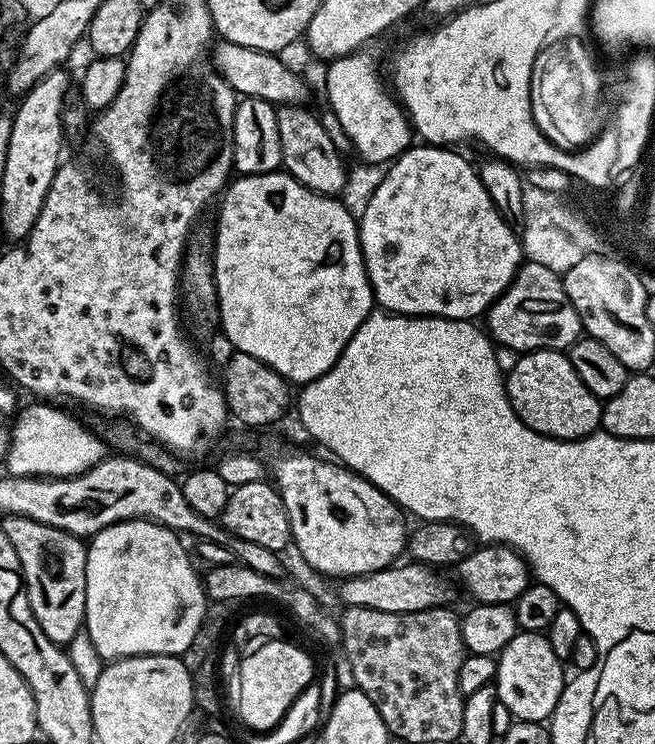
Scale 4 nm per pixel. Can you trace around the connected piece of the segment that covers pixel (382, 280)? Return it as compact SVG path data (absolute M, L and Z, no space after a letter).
M409 146L401 152L395 160L387 165L384 177L376 184L376 189L368 196L364 204L364 213L359 213L358 227L360 229L360 249L364 255L364 265L368 281L372 287L375 303L389 314L402 316L443 316L446 320L475 321L476 316L483 317L499 296L510 286L516 277L522 263L522 245L519 235L514 231L504 216L496 209L494 202L490 202L490 194L486 194L486 186L482 186L480 173L464 156L459 156L456 150L448 146Z

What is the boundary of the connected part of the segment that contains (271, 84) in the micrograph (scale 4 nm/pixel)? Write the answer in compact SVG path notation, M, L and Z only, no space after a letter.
M220 40L213 43L210 48L210 63L212 67L219 72L221 78L241 97L253 96L254 98L262 98L266 102L273 104L273 106L303 105L305 103L304 99L308 96L308 88L304 85L304 80L294 69L287 68L280 59L279 55L271 52L254 50L250 46L238 46L229 40Z

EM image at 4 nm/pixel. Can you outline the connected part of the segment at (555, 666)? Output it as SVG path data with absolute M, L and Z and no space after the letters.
M517 631L516 637L498 653L494 679L497 701L504 704L516 720L547 721L564 692L564 668L558 654L550 650L547 635Z

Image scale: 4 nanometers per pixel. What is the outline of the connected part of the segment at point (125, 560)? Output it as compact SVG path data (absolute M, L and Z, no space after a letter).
M120 520L116 524L106 526L96 536L87 541L88 557L86 558L86 610L84 611L84 628L90 642L94 642L94 650L98 650L100 659L105 662L121 660L124 656L179 656L183 657L185 650L194 642L194 634L198 634L198 626L202 622L209 601L206 599L205 588L201 575L196 574L192 560L184 553L180 545L181 537L169 528L163 528L153 520Z

